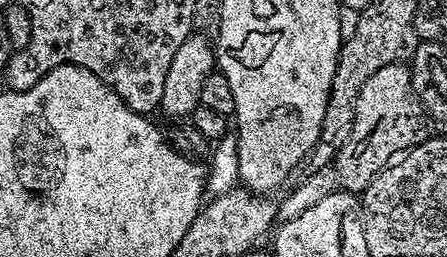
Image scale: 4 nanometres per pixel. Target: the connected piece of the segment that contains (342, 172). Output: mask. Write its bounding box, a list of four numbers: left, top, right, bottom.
[333,62,429,195]

